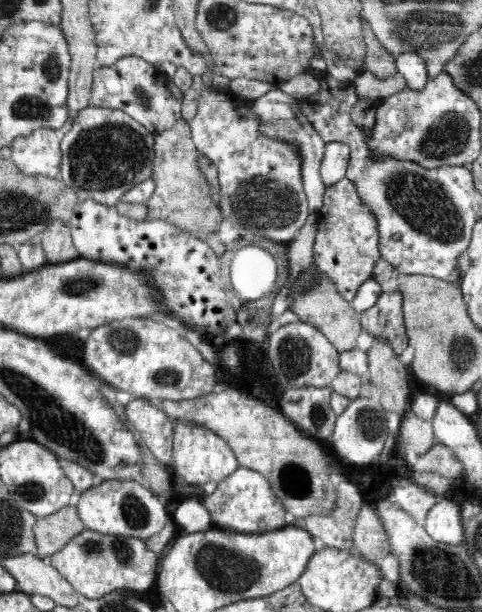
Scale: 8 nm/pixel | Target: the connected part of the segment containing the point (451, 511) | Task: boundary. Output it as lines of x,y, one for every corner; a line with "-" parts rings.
437,496
435,506
428,510
424,526
434,540
446,545
458,545
465,541
461,506
454,499

